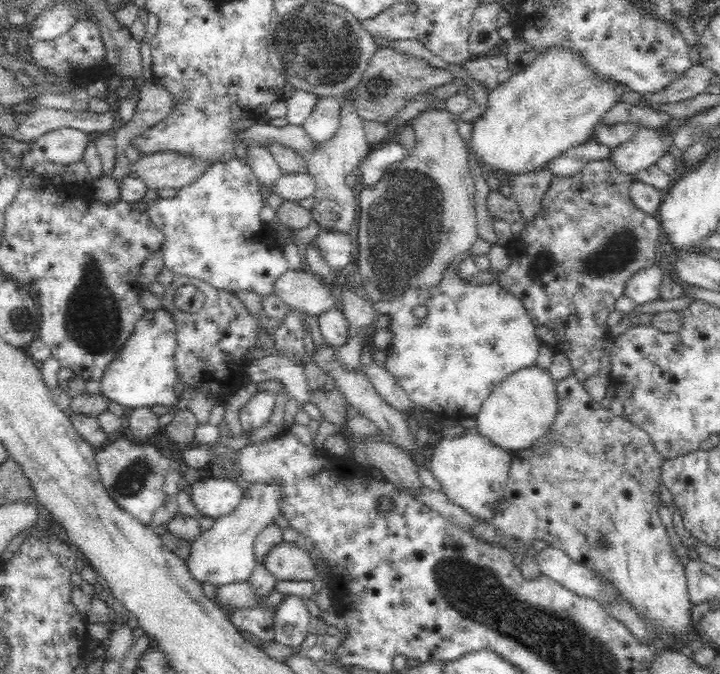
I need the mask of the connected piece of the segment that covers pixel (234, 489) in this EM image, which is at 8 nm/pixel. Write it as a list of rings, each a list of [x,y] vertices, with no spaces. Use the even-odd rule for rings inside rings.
[[[205,476],[187,486],[190,500],[196,506],[196,510],[203,516],[212,518],[230,512],[242,498],[243,488],[232,478]]]

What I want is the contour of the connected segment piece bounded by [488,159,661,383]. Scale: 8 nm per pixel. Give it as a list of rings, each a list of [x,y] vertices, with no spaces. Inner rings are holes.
[[[610,159],[590,160],[572,176],[554,176],[542,198],[542,208],[506,246],[510,265],[500,272],[494,268],[488,272],[522,302],[542,346],[550,348],[553,356],[562,354],[572,366],[571,375],[582,383],[600,370],[604,340],[610,337],[608,316],[615,310],[618,298],[625,296],[626,281],[637,270],[655,262],[661,223],[633,204],[629,189],[634,182],[633,176],[620,172]]]

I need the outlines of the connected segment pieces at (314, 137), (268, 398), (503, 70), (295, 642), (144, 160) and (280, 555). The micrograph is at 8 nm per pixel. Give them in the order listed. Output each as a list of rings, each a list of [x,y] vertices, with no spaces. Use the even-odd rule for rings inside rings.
[[[322,96],[314,112],[301,124],[303,131],[315,144],[330,140],[338,130],[340,109],[337,97]]]
[[[269,390],[259,391],[240,408],[239,419],[244,431],[252,432],[268,422],[275,406],[276,394]]]
[[[498,54],[476,60],[468,60],[462,63],[466,70],[470,71],[470,75],[476,81],[482,81],[490,88],[494,88],[497,84],[508,80],[513,74],[508,65],[506,55]]]
[[[286,595],[277,606],[274,616],[275,641],[281,645],[293,648],[302,648],[308,632],[311,615],[304,599]]]
[[[156,152],[152,155],[142,155],[138,160],[130,163],[129,174],[144,184],[148,190],[164,190],[164,188],[174,189],[176,192],[190,185],[198,176],[210,165],[202,161],[194,161],[194,158],[182,157],[174,152]]]
[[[282,541],[272,548],[272,552],[266,558],[266,569],[274,573],[278,580],[313,580],[316,574],[316,562],[312,560],[310,552],[299,548],[293,542]]]

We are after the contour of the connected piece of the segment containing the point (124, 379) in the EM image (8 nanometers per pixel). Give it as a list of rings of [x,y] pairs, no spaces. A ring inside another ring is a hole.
[[[166,310],[146,311],[133,326],[130,336],[108,363],[102,376],[100,392],[127,409],[162,404],[172,406],[176,400],[177,368],[175,352],[177,334],[172,315]]]

